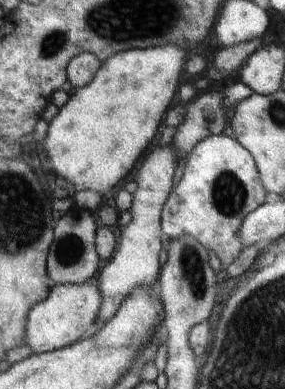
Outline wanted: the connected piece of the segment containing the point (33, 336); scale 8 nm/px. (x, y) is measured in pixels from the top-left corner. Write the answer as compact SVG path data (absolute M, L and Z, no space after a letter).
M56 284L51 297L38 303L31 312L27 344L35 354L54 352L66 348L96 334L99 312L103 307L103 293L99 287L84 284Z

